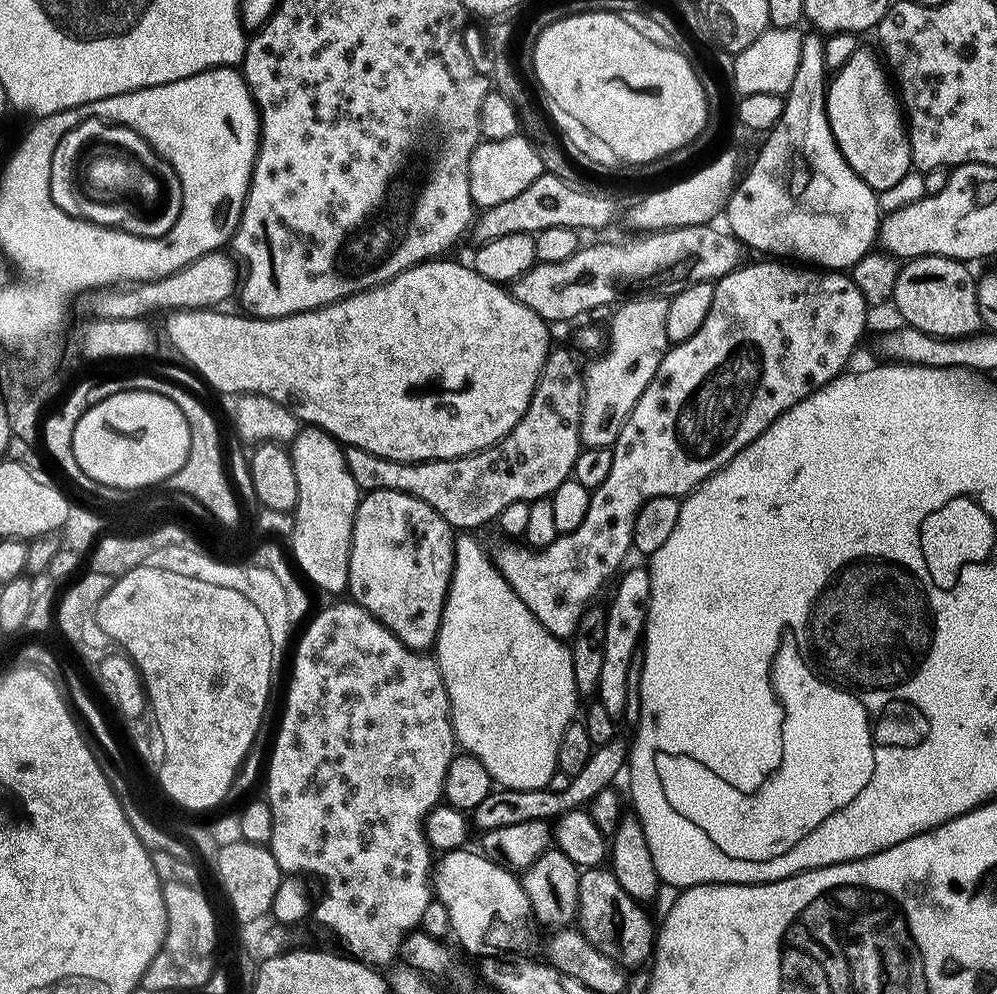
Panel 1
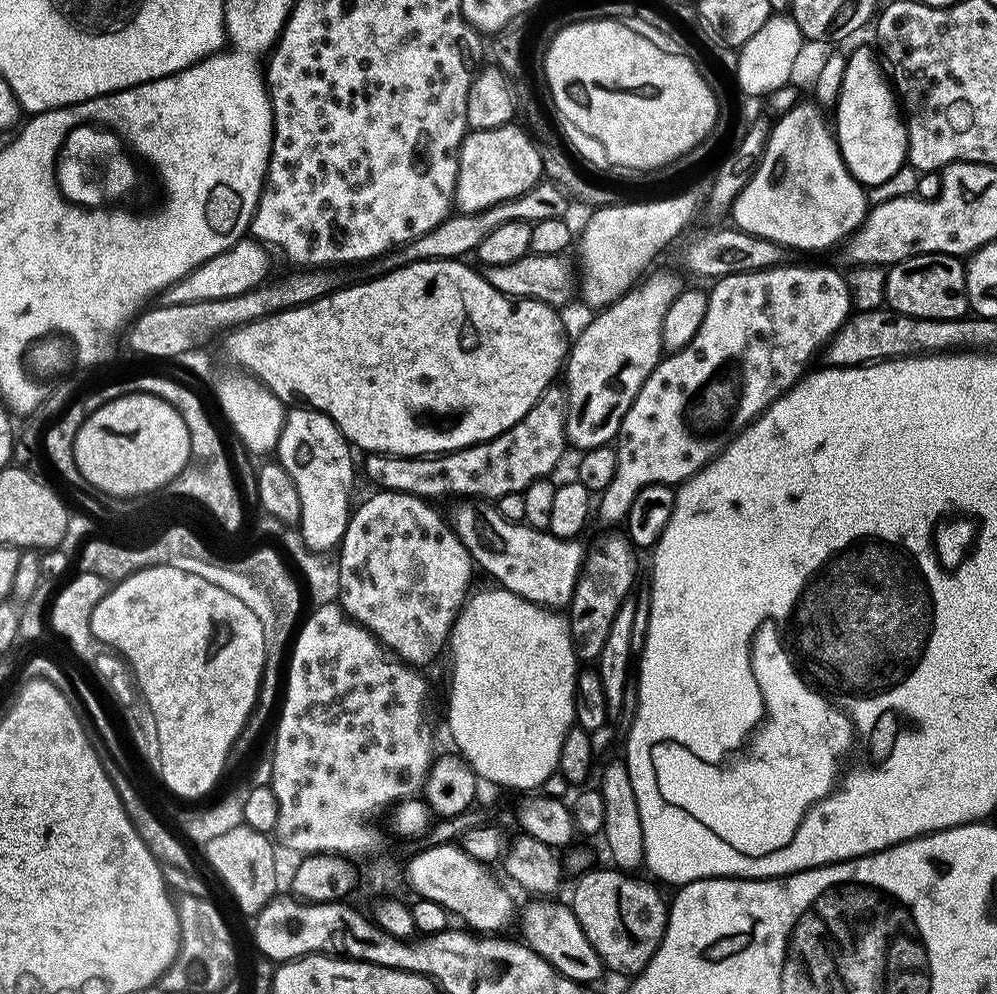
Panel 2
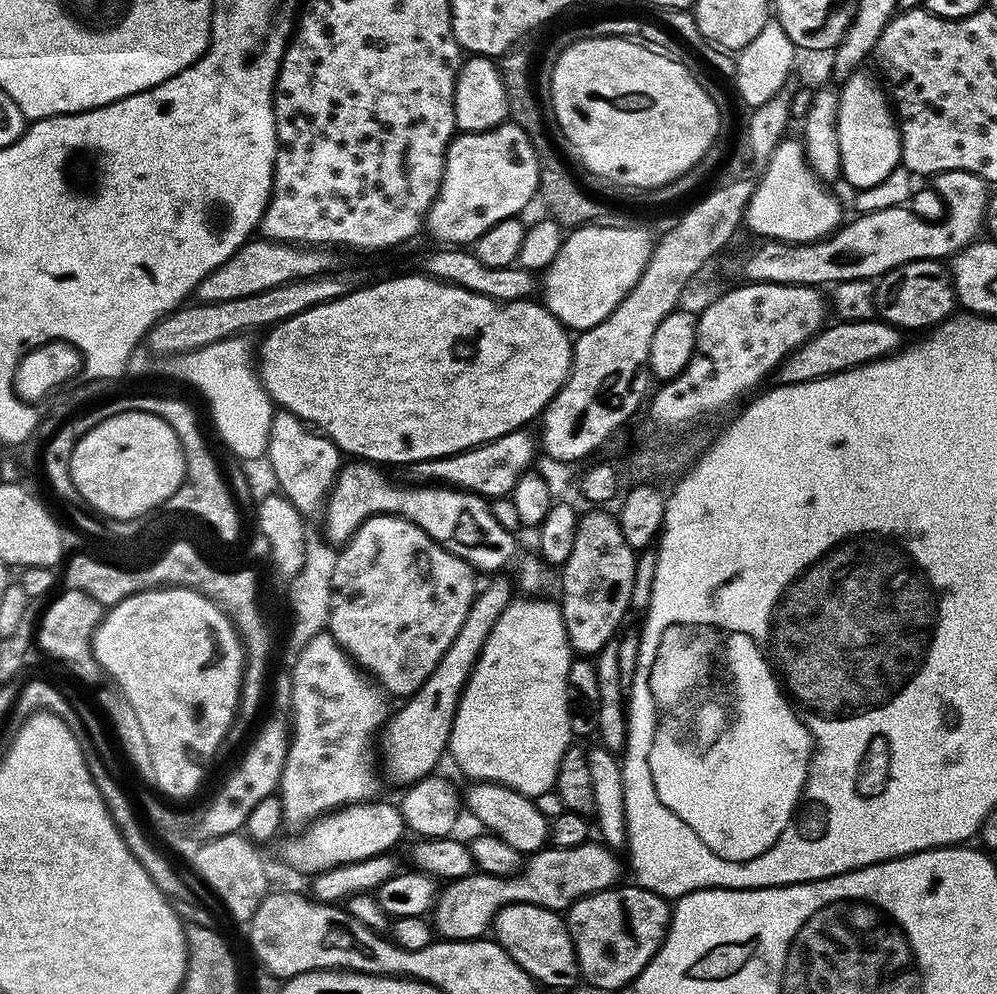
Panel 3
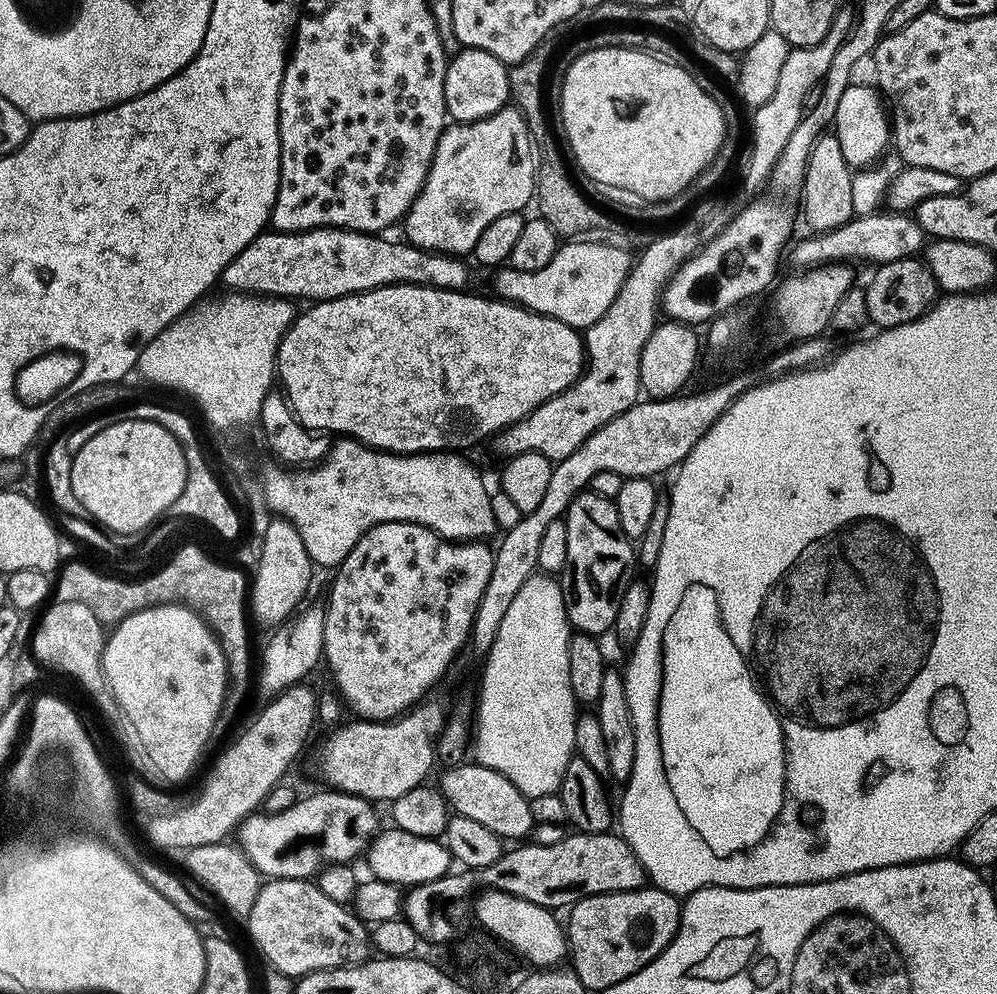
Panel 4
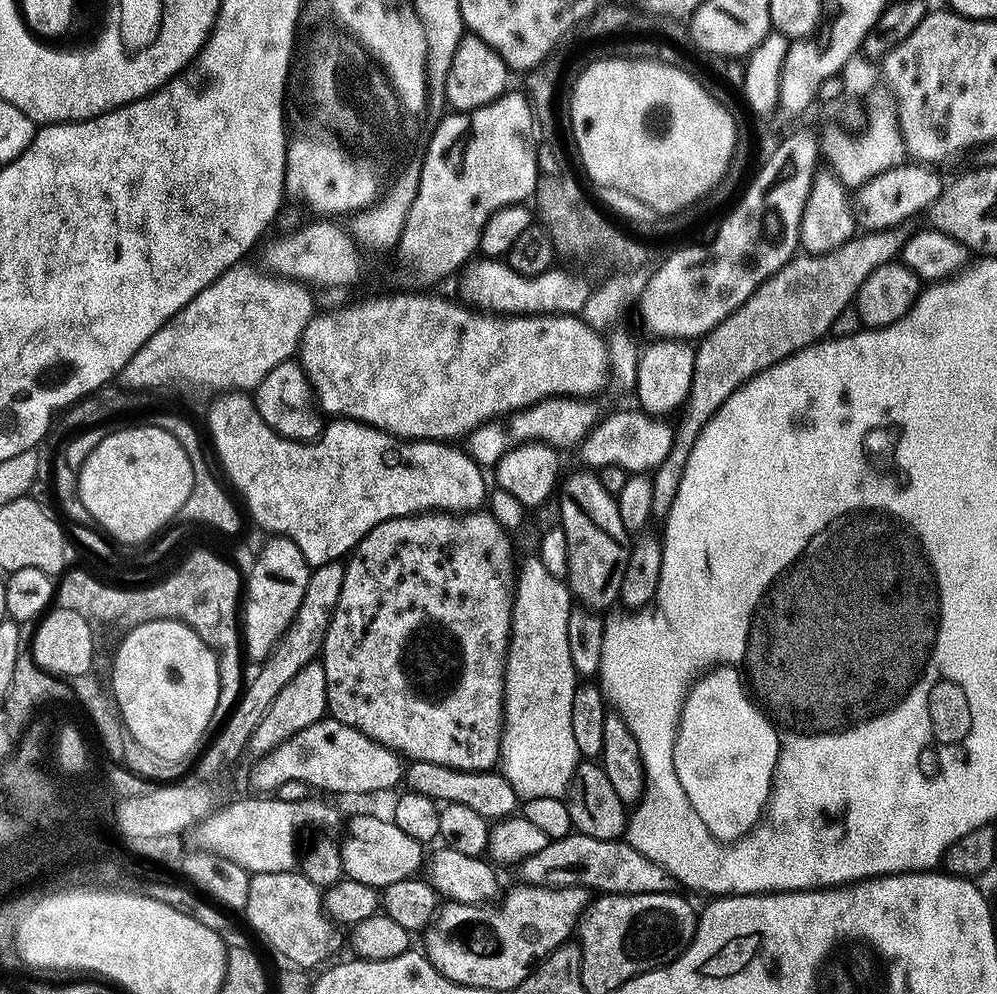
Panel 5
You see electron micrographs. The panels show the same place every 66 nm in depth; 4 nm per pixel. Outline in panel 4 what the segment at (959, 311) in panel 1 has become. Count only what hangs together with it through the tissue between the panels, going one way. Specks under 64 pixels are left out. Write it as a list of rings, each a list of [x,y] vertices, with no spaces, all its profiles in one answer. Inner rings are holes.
[[[912,257],[881,265],[870,284],[866,296],[871,323],[883,331],[910,325],[928,315],[941,299],[940,284],[923,259]]]

